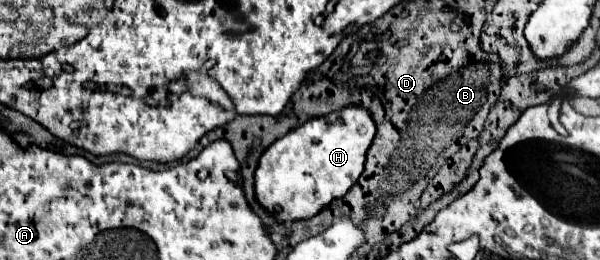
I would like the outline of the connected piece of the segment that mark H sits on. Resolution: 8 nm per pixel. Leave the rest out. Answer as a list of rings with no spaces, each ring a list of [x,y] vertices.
[[[347,105],[323,117],[313,117],[285,137],[271,143],[255,171],[257,201],[279,221],[309,219],[331,199],[343,197],[363,173],[365,155],[373,143],[377,125],[371,111],[361,105]]]

